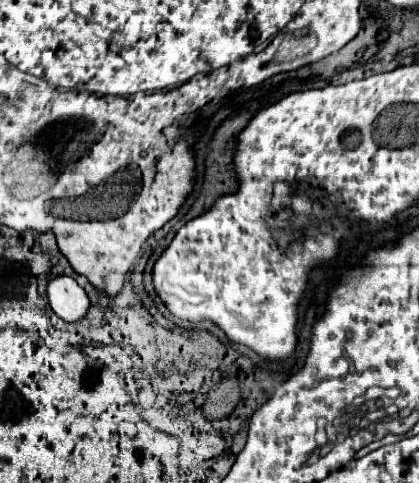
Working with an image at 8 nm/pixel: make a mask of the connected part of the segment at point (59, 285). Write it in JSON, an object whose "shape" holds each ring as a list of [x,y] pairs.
{"shape":[[[56,276],[48,280],[50,308],[66,322],[78,322],[88,312],[90,300],[84,288],[70,276]]]}

